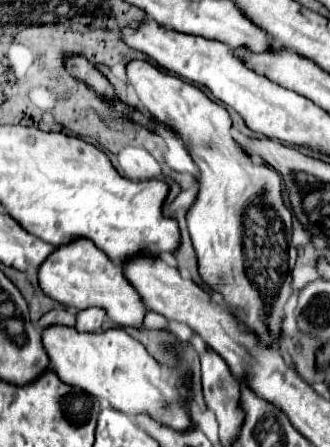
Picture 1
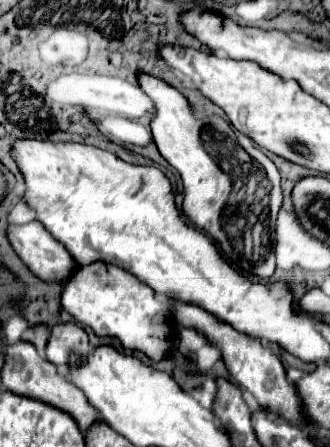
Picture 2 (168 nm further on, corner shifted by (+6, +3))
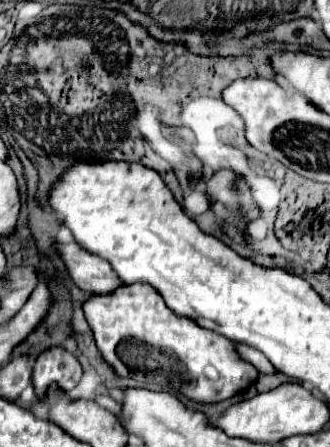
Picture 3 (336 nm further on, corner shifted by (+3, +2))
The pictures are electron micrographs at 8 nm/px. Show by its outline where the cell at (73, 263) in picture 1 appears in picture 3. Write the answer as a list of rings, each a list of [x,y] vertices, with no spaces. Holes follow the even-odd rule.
[[[147,283],[123,285],[109,295],[91,295],[85,301],[83,311],[95,333],[95,341],[103,359],[109,363],[109,367],[113,367],[119,377],[135,379],[137,375],[141,375],[143,385],[153,385],[157,391],[169,391],[197,403],[227,401],[259,379],[259,371],[239,357],[233,341],[227,341],[215,331],[203,331],[203,327],[199,327],[195,321],[175,315],[165,305],[163,297]]]

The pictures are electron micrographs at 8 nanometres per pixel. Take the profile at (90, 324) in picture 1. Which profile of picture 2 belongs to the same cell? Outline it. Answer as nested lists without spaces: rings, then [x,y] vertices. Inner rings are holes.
[[[76,322],[56,324],[52,328],[46,358],[56,366],[66,366],[68,364],[68,354],[72,350],[82,354],[82,356],[86,356],[90,352],[90,342],[88,342],[86,330]]]

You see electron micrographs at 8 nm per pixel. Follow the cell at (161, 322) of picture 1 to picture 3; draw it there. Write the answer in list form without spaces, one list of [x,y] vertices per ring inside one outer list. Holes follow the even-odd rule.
[[[237,345],[237,351],[243,359],[247,359],[253,367],[257,367],[261,373],[267,373],[267,375],[273,375],[275,373],[275,367],[271,365],[271,361],[257,349],[251,349],[251,347],[245,347],[245,345]]]

